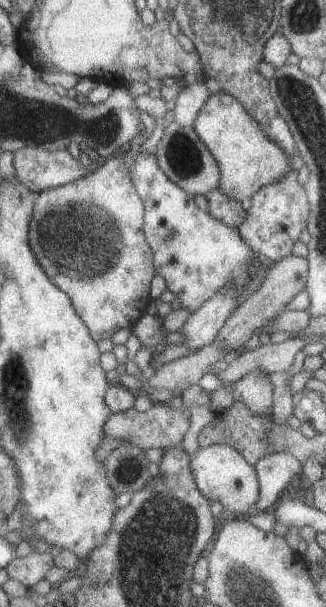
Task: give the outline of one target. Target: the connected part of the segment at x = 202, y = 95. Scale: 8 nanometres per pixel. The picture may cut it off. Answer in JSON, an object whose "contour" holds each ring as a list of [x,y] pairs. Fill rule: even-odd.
{"contour":[[[203,83],[182,85],[181,91],[174,98],[173,121],[179,126],[189,126],[209,96],[211,93]]]}

